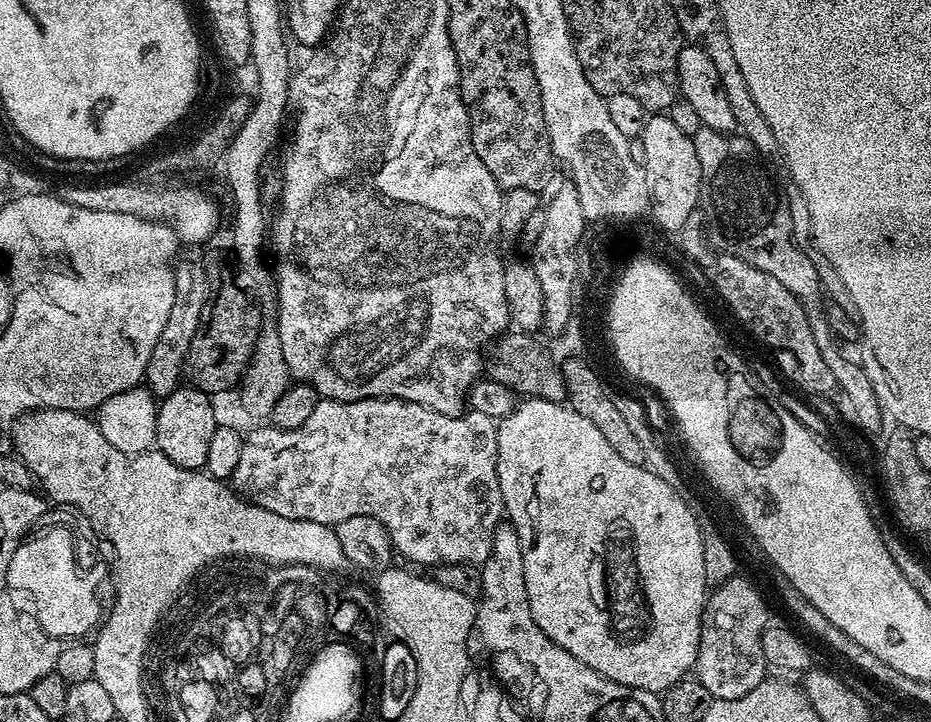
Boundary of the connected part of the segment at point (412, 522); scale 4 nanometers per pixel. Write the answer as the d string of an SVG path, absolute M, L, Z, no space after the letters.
M371 396L368 400L320 399L314 414L297 428L259 426L244 436L242 454L230 484L251 504L274 510L282 518L338 526L350 518L373 516L386 530L393 549L416 564L483 565L494 530L505 515L496 473L497 421L465 410L458 416L438 414L409 400Z

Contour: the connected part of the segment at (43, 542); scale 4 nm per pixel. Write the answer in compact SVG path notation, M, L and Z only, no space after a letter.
M48 528L45 532L39 532L21 540L14 550L14 558L10 558L6 574L9 593L22 591L30 595L33 604L31 615L36 617L48 636L87 637L84 635L88 631L91 633L102 620L100 596L96 591L107 576L109 579L109 569L107 572L100 564L94 565L89 572L76 569L76 544L72 541L70 529Z

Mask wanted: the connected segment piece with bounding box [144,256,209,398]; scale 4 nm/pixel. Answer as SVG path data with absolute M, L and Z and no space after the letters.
M188 256L181 261L179 259L174 267L176 269L174 304L170 308L170 315L162 328L162 334L155 342L154 351L150 354L144 379L148 390L158 398L169 396L181 385L185 358L203 323L203 315L209 300L209 276L203 261Z

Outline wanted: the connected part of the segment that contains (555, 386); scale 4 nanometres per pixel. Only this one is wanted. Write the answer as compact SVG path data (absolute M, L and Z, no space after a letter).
M509 330L496 337L486 349L482 368L487 379L502 382L520 398L533 400L563 401L566 397L566 382L563 367L548 352L543 343L535 340L535 335L527 331Z

